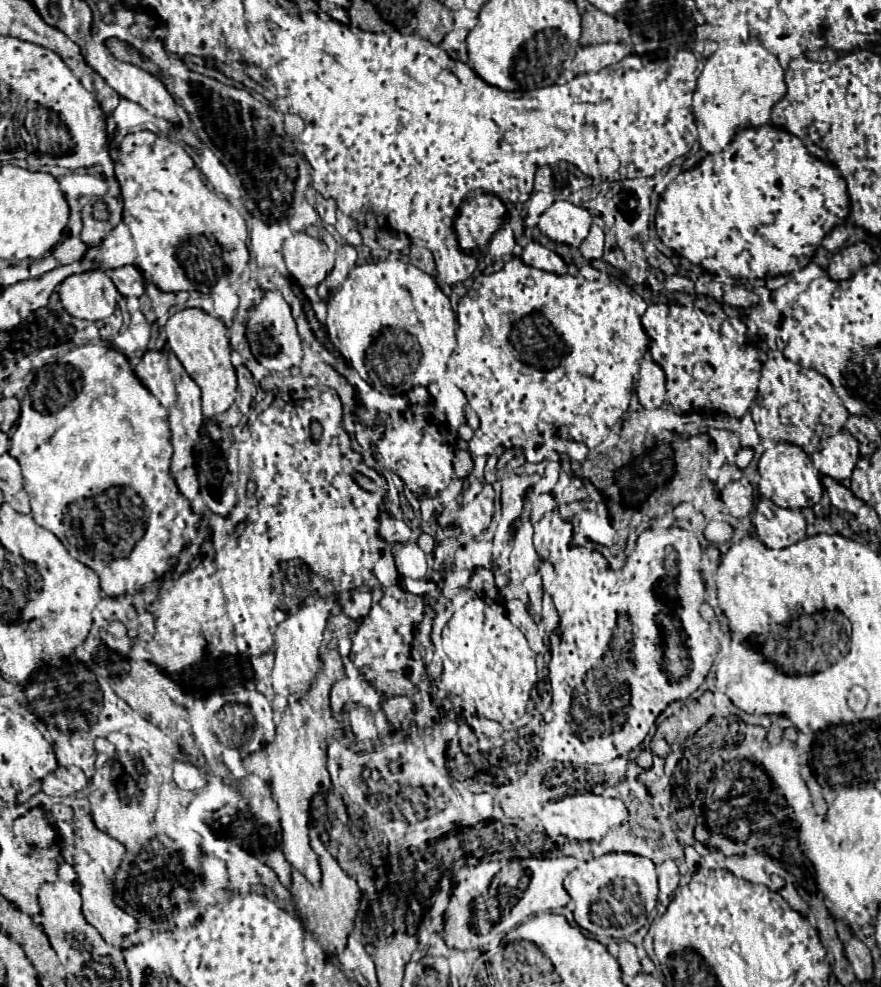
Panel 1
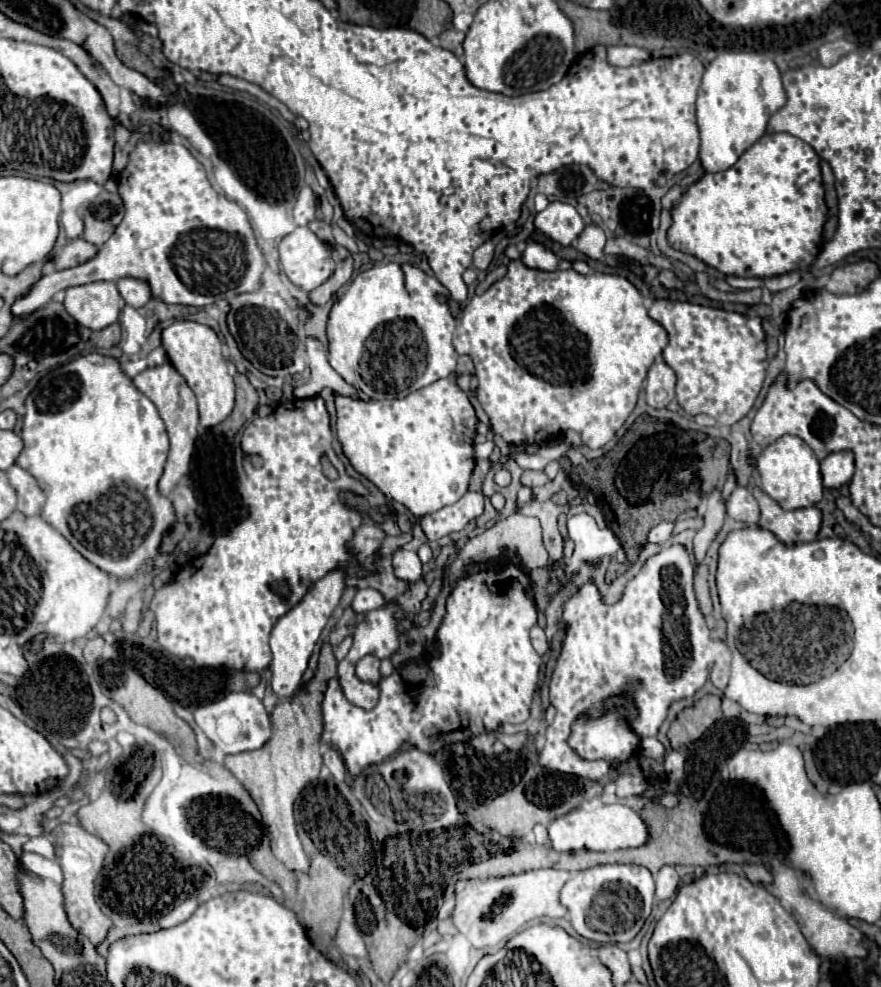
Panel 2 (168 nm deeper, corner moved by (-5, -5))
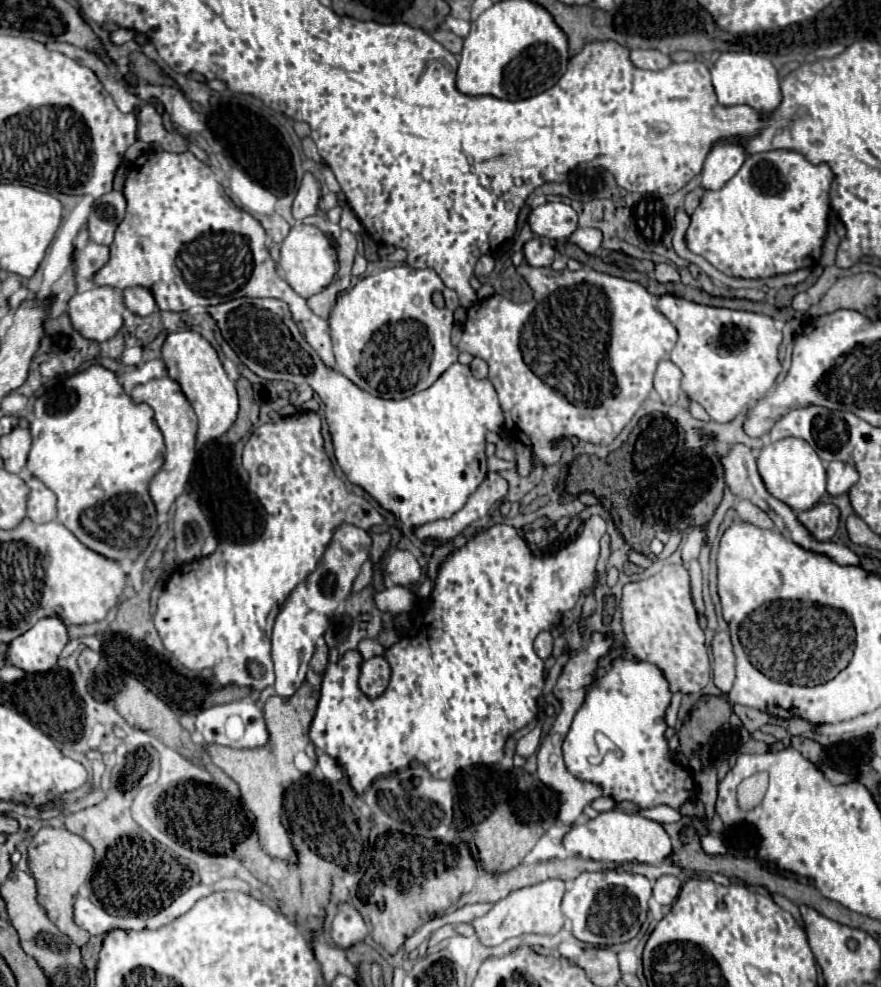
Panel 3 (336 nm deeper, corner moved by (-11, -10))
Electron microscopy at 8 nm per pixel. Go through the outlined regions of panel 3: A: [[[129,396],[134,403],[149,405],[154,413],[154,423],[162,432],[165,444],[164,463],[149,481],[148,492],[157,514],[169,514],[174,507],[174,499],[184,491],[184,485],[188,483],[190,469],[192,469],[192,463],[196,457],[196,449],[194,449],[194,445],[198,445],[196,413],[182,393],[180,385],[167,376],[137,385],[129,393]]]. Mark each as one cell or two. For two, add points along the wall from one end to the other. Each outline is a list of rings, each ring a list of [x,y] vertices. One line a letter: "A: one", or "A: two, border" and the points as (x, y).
A: one

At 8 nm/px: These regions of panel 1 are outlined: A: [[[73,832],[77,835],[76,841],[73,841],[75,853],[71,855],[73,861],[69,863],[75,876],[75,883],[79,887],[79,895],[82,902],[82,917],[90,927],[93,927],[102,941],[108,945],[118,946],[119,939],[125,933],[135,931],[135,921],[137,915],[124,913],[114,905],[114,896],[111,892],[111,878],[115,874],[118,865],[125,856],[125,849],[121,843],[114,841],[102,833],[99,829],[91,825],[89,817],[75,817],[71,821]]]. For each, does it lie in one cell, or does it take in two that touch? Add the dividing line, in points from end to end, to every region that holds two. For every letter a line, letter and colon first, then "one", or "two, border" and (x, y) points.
A: one

